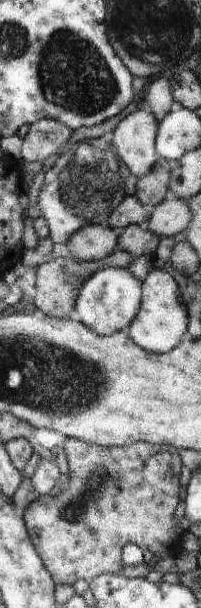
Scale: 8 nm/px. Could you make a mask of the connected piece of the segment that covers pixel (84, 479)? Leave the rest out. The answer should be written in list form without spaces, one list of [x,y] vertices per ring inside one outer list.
[[[69,437],[65,440],[64,450],[69,465],[69,481],[67,482],[67,486],[56,495],[40,495],[39,499],[35,499],[21,516],[21,519],[24,520],[25,527],[28,528],[32,542],[35,544],[36,550],[39,552],[40,558],[44,562],[44,566],[48,568],[48,572],[52,575],[57,585],[73,585],[78,579],[90,582],[94,577],[98,577],[101,574],[119,573],[124,567],[122,562],[122,549],[128,543],[138,545],[142,550],[147,549],[151,551],[155,560],[162,560],[166,558],[167,555],[172,556],[180,549],[184,532],[181,533],[181,531],[179,531],[179,519],[177,519],[177,525],[175,525],[173,513],[175,513],[175,509],[177,509],[177,505],[179,505],[177,491],[179,491],[179,477],[181,477],[181,459],[179,459],[179,455],[177,455],[177,451],[175,451],[173,447],[167,447],[167,445],[151,445],[151,443],[141,441],[120,448],[109,449],[107,447],[87,443],[83,441],[83,439]]]

